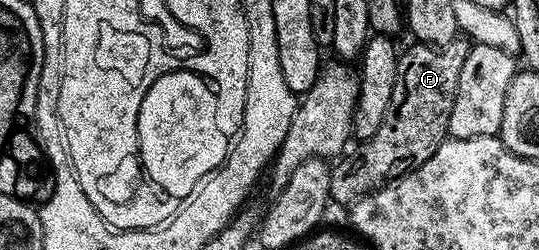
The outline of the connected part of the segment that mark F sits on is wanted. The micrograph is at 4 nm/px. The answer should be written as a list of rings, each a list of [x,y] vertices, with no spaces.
[[[455,38],[441,46],[417,42],[411,45],[407,52],[403,51],[399,55],[396,82],[392,86],[392,102],[388,102],[388,114],[380,130],[376,130],[372,138],[361,141],[355,152],[347,151],[337,161],[339,164],[335,163],[330,169],[329,199],[333,203],[335,200],[338,204],[349,206],[362,196],[381,188],[383,184],[389,184],[392,180],[399,180],[401,176],[414,172],[421,164],[428,162],[428,158],[432,158],[432,154],[436,154],[436,150],[448,138],[448,118],[452,114],[456,82],[460,82],[460,66],[464,66],[464,58],[470,53],[471,45],[462,38]]]

